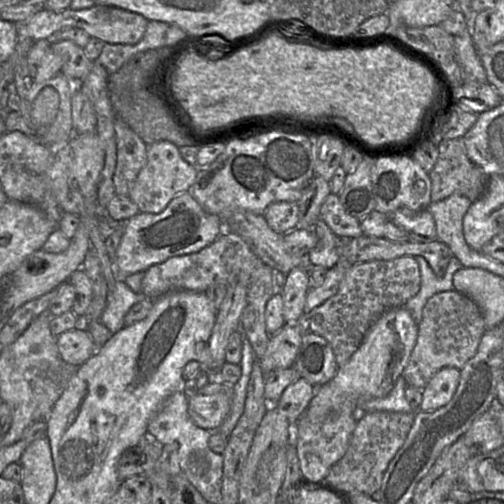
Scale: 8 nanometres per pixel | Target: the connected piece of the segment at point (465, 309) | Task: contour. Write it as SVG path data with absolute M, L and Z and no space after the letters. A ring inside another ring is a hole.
M457 291L440 292L432 296L423 310L418 338L402 376L407 386L422 390L442 368L460 370L477 352L487 329L480 307L468 296Z

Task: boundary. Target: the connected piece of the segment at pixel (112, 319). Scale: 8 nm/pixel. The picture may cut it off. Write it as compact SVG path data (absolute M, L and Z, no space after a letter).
M117 280L107 294L107 305L100 321L115 334L125 327L124 317L129 309L139 300L145 298L142 294L133 292L123 280Z

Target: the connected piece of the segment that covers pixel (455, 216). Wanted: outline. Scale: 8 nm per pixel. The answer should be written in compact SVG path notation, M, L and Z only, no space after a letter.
M453 193L444 200L431 202L427 209L434 218L437 239L451 249L462 265L487 270L481 262L489 257L469 247L463 234L463 218L472 203L466 196Z

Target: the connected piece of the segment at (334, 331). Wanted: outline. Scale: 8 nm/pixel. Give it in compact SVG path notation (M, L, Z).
M413 256L354 264L346 270L337 293L306 315L306 330L329 342L340 368L358 350L378 318L390 309L405 306L418 293L420 284L420 269Z

